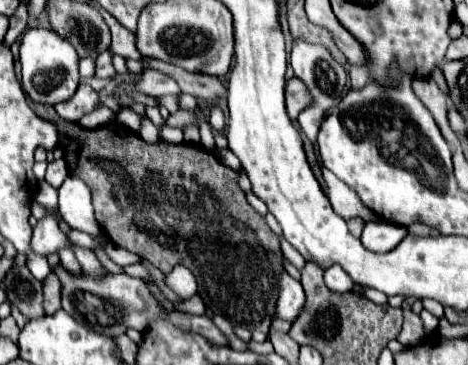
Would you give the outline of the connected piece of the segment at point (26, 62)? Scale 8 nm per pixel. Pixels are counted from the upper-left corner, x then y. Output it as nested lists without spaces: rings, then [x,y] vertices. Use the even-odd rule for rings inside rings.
[[[27,29],[21,39],[21,67],[23,89],[33,101],[55,105],[67,101],[79,87],[79,57],[73,45],[51,29]]]

